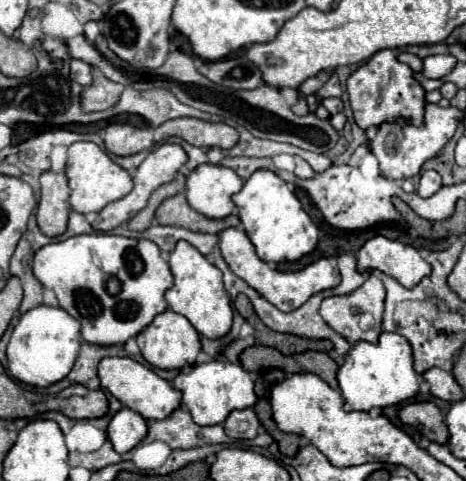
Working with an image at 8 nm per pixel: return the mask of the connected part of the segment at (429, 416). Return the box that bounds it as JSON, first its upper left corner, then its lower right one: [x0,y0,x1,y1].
[398,403,448,443]

